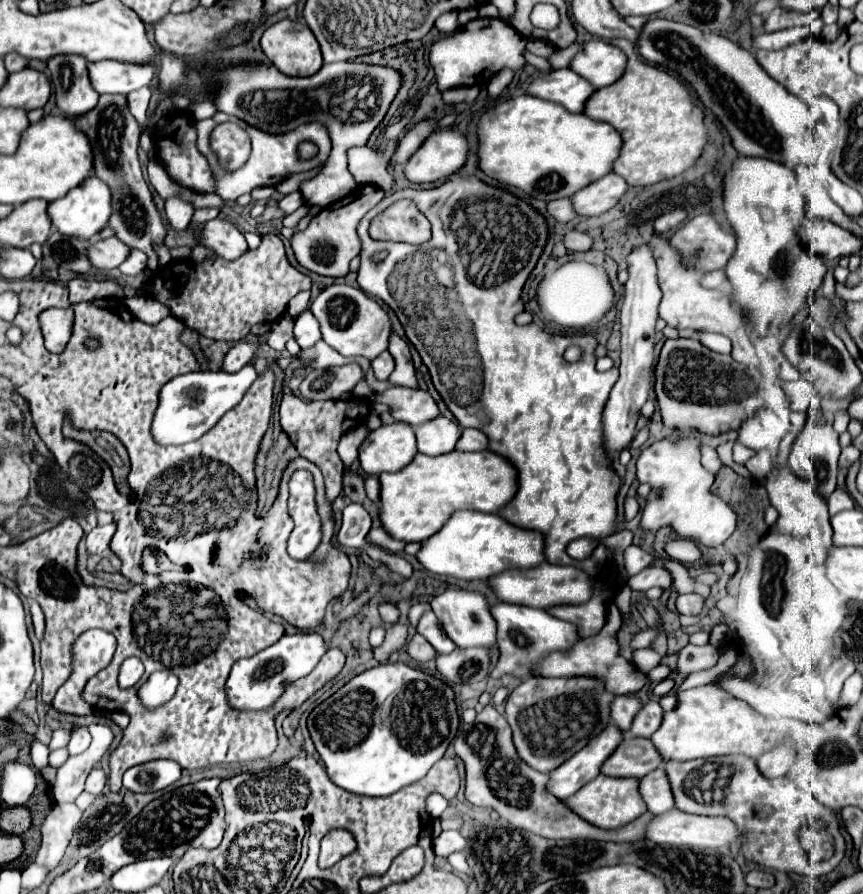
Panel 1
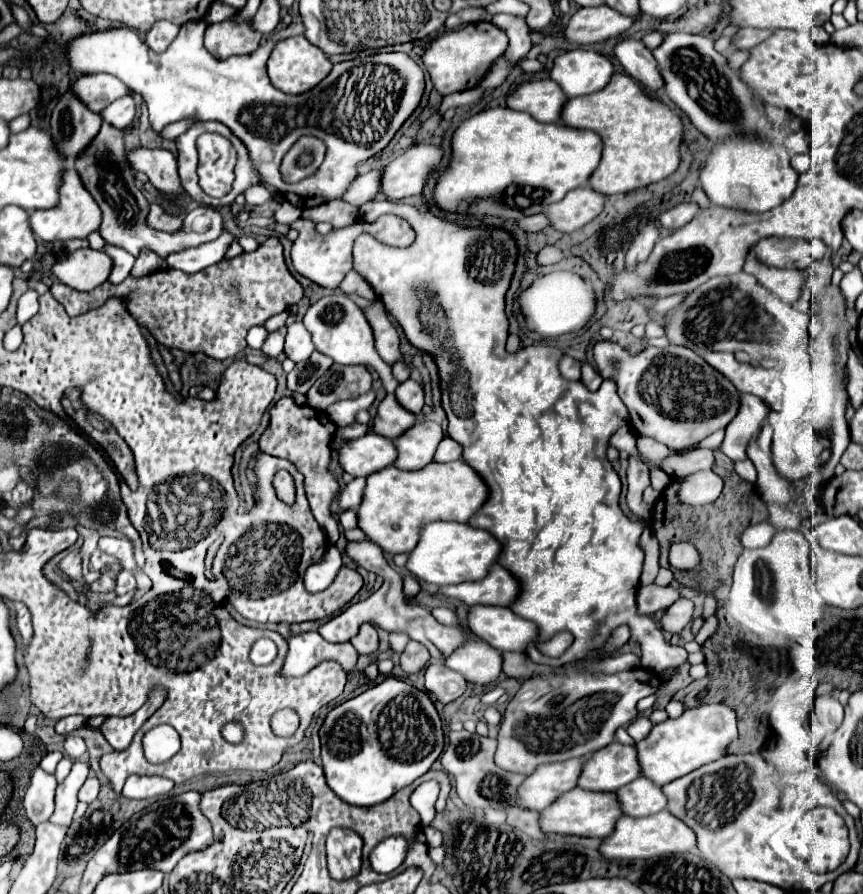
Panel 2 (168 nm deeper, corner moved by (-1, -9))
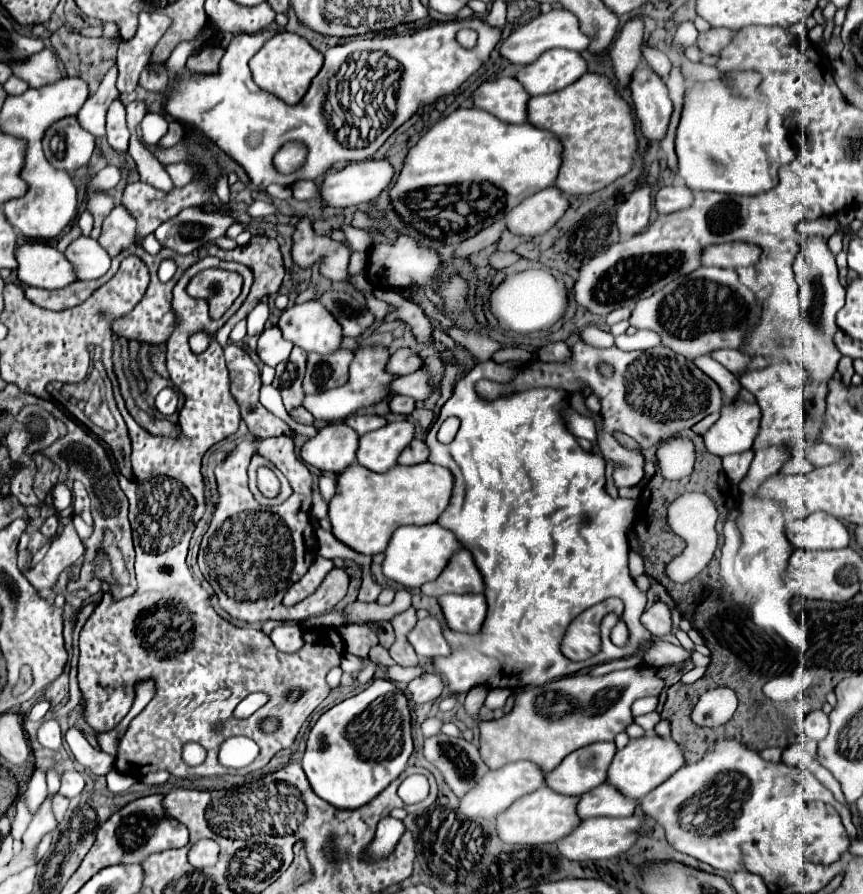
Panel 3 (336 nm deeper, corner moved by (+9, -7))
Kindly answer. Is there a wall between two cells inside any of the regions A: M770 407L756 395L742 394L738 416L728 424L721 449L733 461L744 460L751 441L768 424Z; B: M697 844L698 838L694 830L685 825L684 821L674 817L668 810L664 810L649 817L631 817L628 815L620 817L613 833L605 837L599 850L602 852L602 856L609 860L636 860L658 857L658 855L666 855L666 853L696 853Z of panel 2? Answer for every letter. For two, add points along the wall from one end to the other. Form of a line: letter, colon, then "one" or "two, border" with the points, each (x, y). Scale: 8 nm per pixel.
A: one
B: one

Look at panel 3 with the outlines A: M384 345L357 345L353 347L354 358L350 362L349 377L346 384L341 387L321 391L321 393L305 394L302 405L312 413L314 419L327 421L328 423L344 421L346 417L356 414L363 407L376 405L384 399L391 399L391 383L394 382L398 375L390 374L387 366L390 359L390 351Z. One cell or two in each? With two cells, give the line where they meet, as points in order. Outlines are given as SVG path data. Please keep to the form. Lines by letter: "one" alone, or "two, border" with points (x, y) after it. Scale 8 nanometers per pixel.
A: one

